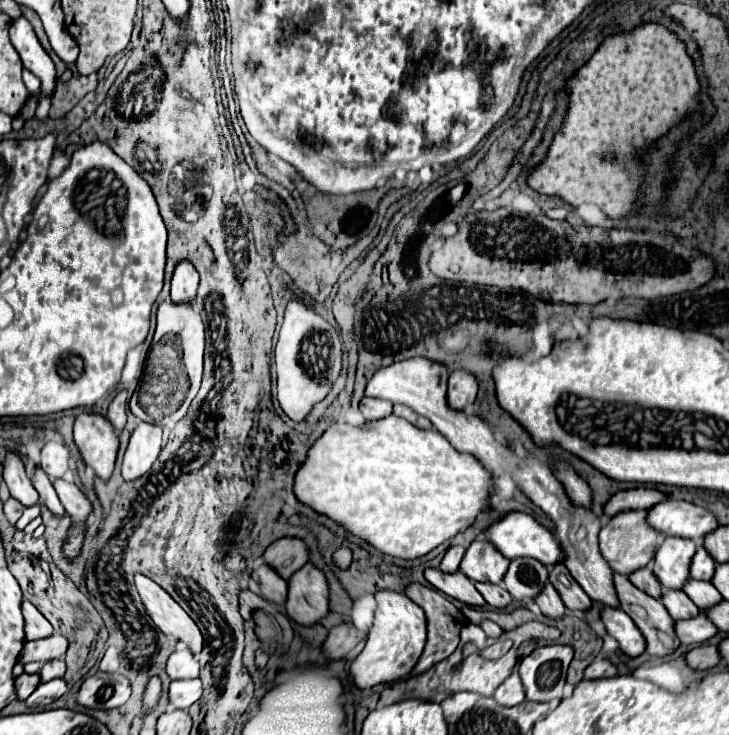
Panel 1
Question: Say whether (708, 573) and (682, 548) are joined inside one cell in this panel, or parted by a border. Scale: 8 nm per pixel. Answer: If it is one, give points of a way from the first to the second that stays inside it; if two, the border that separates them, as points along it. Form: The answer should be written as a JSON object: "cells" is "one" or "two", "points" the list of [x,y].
{"cells":"two","points":[[691,578],[691,562],[694,558],[695,552],[697,551],[698,547]]}

